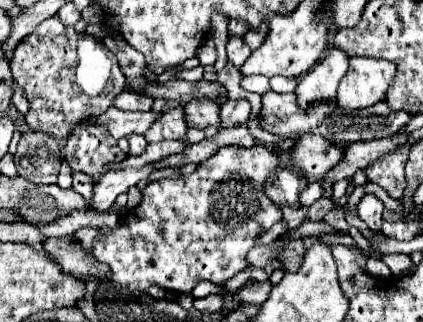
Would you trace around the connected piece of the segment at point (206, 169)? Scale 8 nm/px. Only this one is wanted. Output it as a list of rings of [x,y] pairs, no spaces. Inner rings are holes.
[[[254,145],[248,149],[222,147],[222,151],[200,163],[190,175],[148,183],[142,191],[142,203],[132,209],[126,219],[120,219],[118,229],[110,231],[108,235],[102,235],[94,227],[78,229],[74,237],[82,243],[84,251],[92,253],[100,263],[110,265],[112,281],[134,295],[146,295],[150,285],[180,293],[192,291],[200,281],[226,285],[230,277],[248,267],[246,255],[258,245],[260,233],[282,221],[280,207],[274,207],[264,191],[268,175],[278,169],[278,163],[280,155],[274,149],[266,149],[264,145]]]

